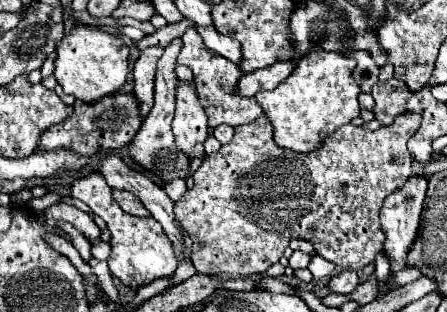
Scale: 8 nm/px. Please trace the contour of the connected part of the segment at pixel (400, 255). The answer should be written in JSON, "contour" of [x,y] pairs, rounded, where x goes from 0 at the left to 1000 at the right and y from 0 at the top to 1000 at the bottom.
{"contour":[[[928,558],[888,615],[866,628],[866,641],[857,647],[848,705],[852,705],[857,750],[861,750],[857,814],[870,827],[875,872],[911,859],[911,821],[915,821],[915,808],[933,769],[937,724],[942,724],[942,673],[946,673],[946,647],[951,647],[951,609],[955,609],[955,571]]]}

